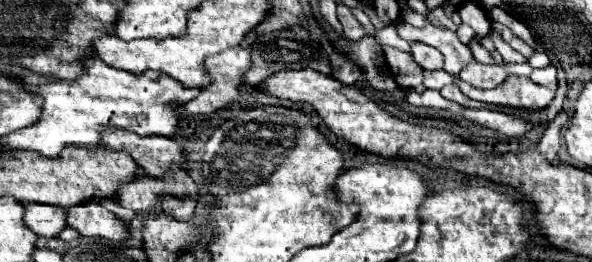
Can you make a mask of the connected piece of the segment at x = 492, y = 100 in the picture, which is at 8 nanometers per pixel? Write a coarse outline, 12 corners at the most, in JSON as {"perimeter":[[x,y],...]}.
{"perimeter":[[508,77],[482,91],[458,83],[460,91],[482,103],[538,109],[554,91],[528,77]]}

